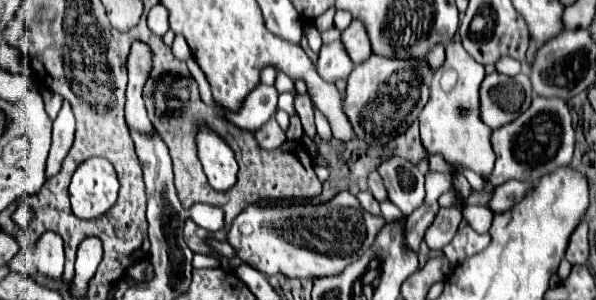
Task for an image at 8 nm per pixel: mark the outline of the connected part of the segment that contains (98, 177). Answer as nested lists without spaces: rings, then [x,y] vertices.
[[[102,157],[88,159],[76,169],[68,191],[76,217],[88,220],[104,215],[118,197],[118,179],[112,163]]]

